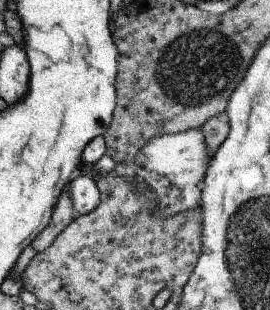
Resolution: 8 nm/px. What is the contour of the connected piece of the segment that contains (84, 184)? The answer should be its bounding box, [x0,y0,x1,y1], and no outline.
[67,171,99,215]

